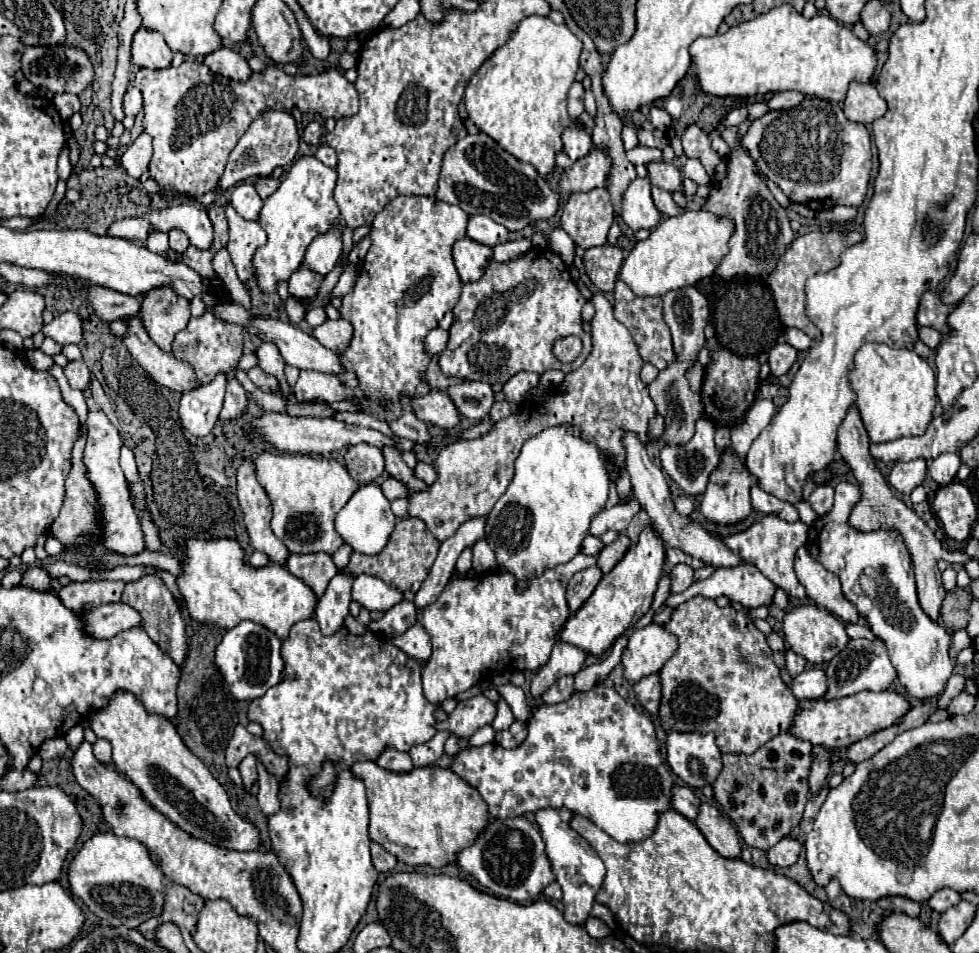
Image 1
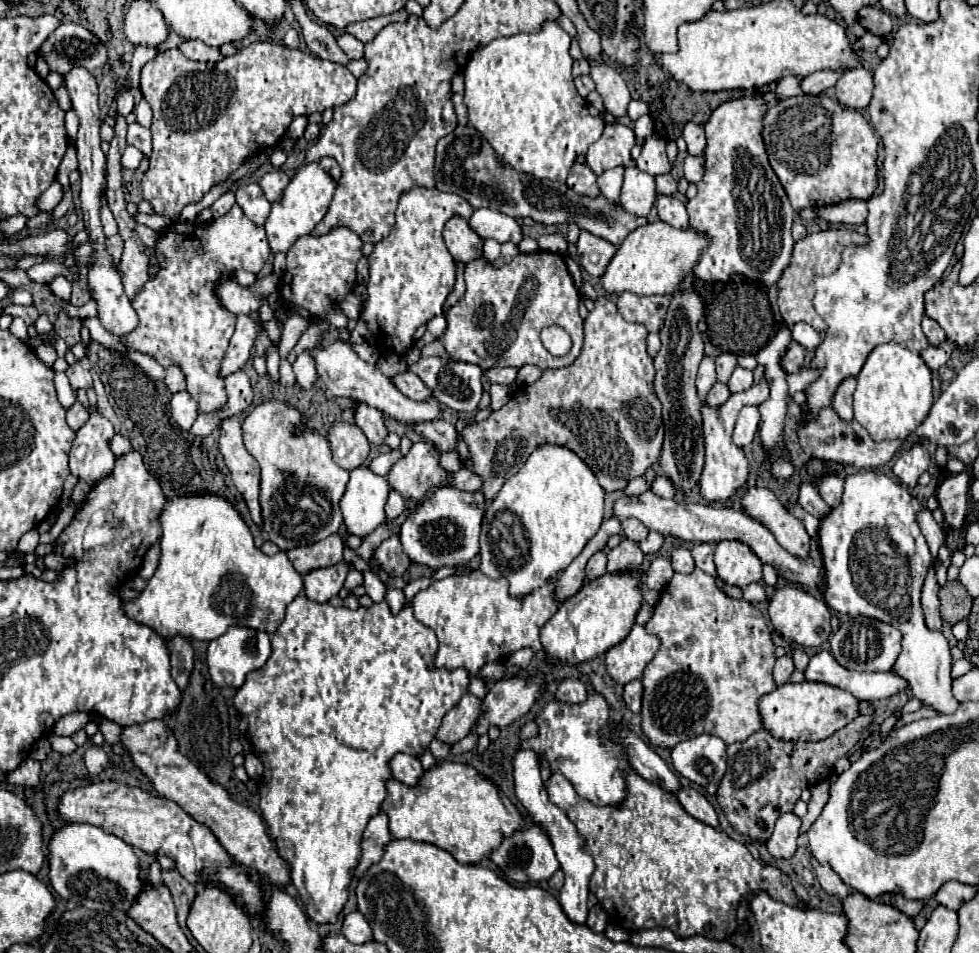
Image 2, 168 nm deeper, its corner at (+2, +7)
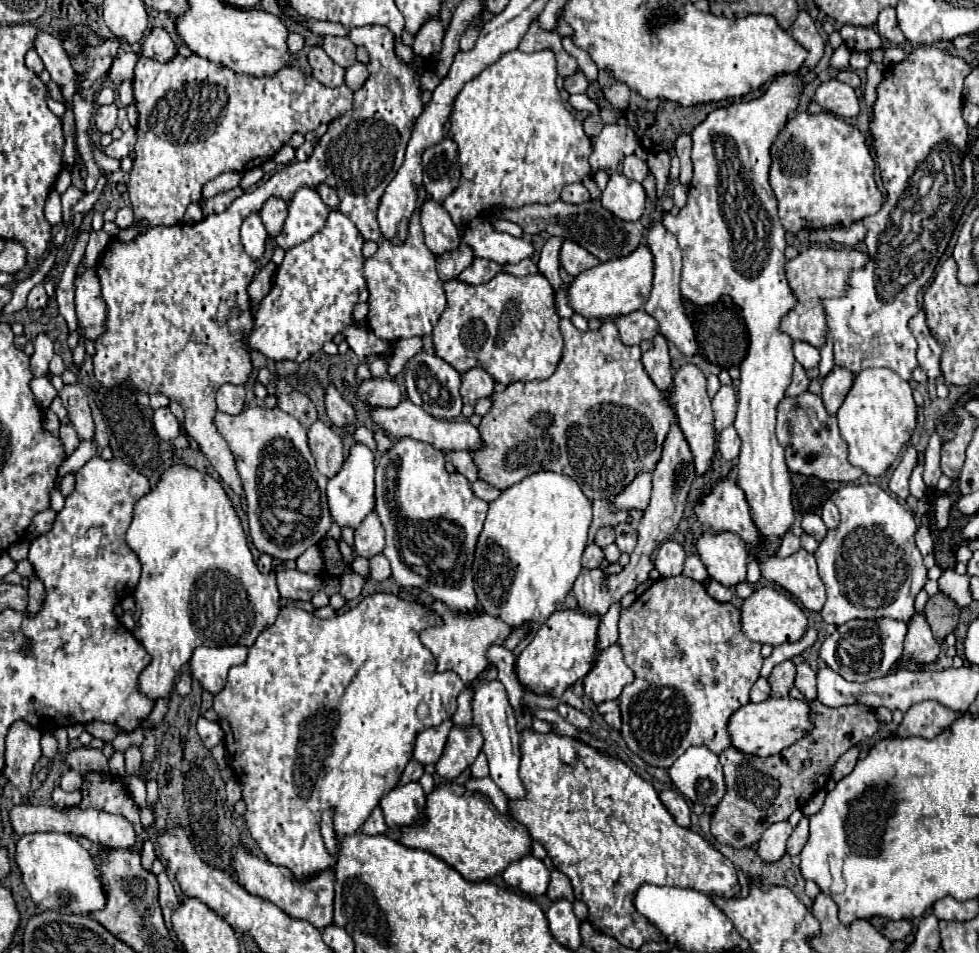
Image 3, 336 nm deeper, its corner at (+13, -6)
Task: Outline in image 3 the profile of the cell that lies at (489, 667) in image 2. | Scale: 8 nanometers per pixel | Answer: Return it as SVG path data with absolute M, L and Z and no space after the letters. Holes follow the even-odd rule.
M385 592L371 594L365 600L361 600L355 608L351 608L343 614L337 614L329 620L321 620L321 618L317 618L305 610L299 610L299 608L281 608L275 624L269 626L267 630L263 630L259 634L259 638L255 640L255 644L249 648L249 658L241 666L229 670L229 678L227 678L225 688L213 696L213 708L219 714L219 726L225 732L225 748L229 754L231 768L235 772L235 778L243 786L243 802L247 804L245 820L247 820L249 832L255 838L255 842L259 844L259 848L265 852L269 862L289 868L295 876L309 876L309 874L317 874L317 872L331 868L335 862L335 856L331 856L325 850L323 838L319 834L321 812L327 808L335 810L333 822L335 822L335 832L339 838L343 838L347 834L355 834L363 826L363 822L369 818L371 810L379 804L379 800L389 790L395 788L401 772L405 770L405 766L411 760L415 736L419 732L423 732L425 728L437 726L445 718L451 718L455 714L455 708L457 708L455 700L457 700L459 692L465 688L465 684L455 672L437 672L435 656L431 654L429 648L425 648L421 644L419 634L425 628L429 628L431 624L443 624L441 616L435 610L423 606L421 602L409 602L409 600L403 600L395 594L385 594ZM419 704L429 706L429 716L425 720L417 718Z

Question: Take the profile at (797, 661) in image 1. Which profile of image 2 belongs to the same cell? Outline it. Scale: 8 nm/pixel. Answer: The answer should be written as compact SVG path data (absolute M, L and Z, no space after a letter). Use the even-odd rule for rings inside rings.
M788 655L780 657L780 659L776 661L776 665L774 665L774 679L776 679L776 683L778 683L778 685L784 685L784 683L790 679L792 671L794 671L792 657L788 657Z

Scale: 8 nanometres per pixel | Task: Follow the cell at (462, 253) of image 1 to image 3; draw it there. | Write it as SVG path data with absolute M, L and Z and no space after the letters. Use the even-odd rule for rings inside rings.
M427 198L421 206L421 226L425 232L425 244L433 254L451 252L461 244L461 236L447 210L431 198Z

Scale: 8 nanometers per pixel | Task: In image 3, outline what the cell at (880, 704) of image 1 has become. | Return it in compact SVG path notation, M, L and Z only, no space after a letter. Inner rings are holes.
M767 698L759 704L745 704L737 712L731 714L731 720L727 722L727 732L731 736L731 746L745 752L755 754L761 758L779 754L783 748L791 746L799 738L803 738L811 730L809 720L809 702L793 700L793 698Z

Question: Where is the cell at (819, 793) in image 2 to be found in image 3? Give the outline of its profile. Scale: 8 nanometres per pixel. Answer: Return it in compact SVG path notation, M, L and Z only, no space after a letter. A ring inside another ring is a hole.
M803 816L803 820L795 826L791 838L787 840L787 854L789 856L797 856L803 850L805 842L807 842L807 834L809 834L809 820L807 820L807 816Z

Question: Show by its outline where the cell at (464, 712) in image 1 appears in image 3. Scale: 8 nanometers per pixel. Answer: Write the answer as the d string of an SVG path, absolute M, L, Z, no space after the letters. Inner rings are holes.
M445 720L439 726L433 726L433 728L419 732L419 736L415 740L415 748L413 748L413 760L423 764L423 766L435 764L445 748L449 730L451 730L451 720Z

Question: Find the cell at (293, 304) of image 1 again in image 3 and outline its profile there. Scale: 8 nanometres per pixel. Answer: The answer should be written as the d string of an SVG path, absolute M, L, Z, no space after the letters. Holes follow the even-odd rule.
M253 406L237 416L217 412L213 424L235 456L235 466L247 500L249 534L255 548L281 560L297 560L331 528L325 496L327 478L315 468L305 428L277 406L273 410ZM275 516L279 518L277 528Z

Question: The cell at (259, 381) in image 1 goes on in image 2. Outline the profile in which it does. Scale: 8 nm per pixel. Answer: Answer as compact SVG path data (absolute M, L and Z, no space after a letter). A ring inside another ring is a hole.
M312 323L312 325L308 327L308 331L300 337L300 341L296 343L296 347L290 351L290 355L288 355L286 359L288 359L290 363L294 363L296 357L298 357L306 347L314 347L316 343L320 343L320 333L326 331L326 329L330 329L328 323Z

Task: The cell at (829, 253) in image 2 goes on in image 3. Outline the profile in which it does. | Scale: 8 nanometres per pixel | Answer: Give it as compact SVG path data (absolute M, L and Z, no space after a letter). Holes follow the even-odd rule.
M811 246L803 250L797 258L789 260L785 266L785 272L787 272L791 290L797 296L797 306L783 318L781 332L789 334L793 340L803 340L815 348L821 348L827 336L827 318L823 316L823 300L843 296L843 292L847 292L849 272L865 268L867 260L869 260L867 252L835 250L829 246Z

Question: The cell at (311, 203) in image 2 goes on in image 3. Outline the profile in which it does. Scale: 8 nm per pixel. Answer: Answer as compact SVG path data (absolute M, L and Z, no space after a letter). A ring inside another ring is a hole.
M301 188L295 198L289 202L289 216L281 234L275 240L275 246L285 250L309 240L317 234L329 216L329 208L323 204L319 194L313 188Z

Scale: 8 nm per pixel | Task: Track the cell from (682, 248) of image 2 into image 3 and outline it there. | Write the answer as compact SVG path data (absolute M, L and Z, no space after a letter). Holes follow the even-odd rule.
M641 244L633 254L617 260L603 262L587 272L581 272L571 280L567 286L567 304L573 308L575 314L591 320L591 318L617 318L629 312L639 310L651 292L653 280L653 254L649 246Z

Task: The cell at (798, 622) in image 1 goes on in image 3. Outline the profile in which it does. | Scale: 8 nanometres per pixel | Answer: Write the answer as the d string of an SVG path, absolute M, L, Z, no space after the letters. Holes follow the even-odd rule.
M757 588L749 598L743 600L741 606L741 630L747 634L747 638L751 638L753 642L759 644L785 644L785 642L795 642L803 636L807 628L807 618L803 614L803 610L791 602L785 594L773 590L773 588Z

